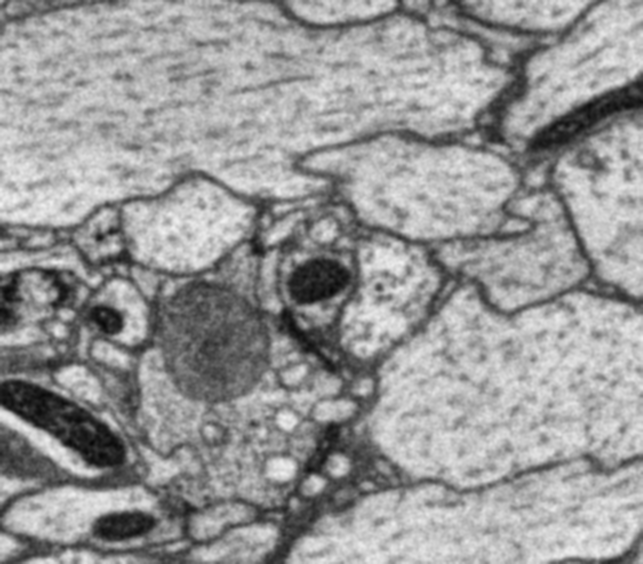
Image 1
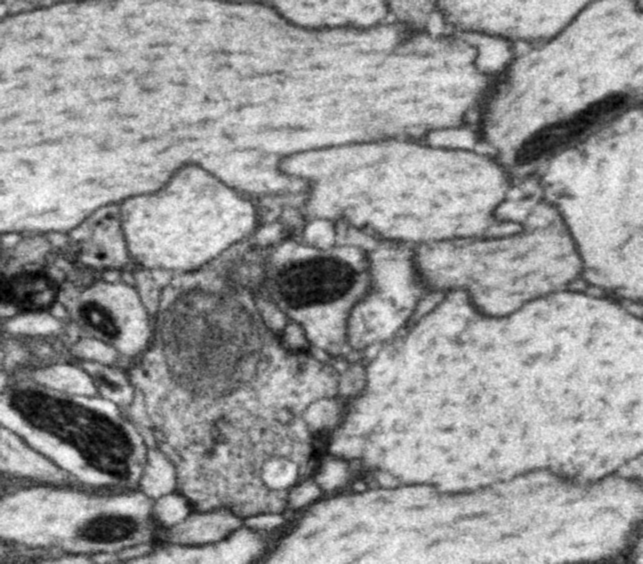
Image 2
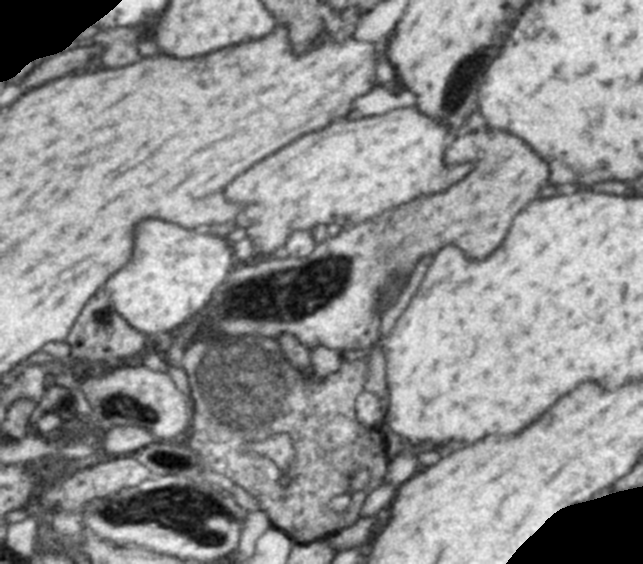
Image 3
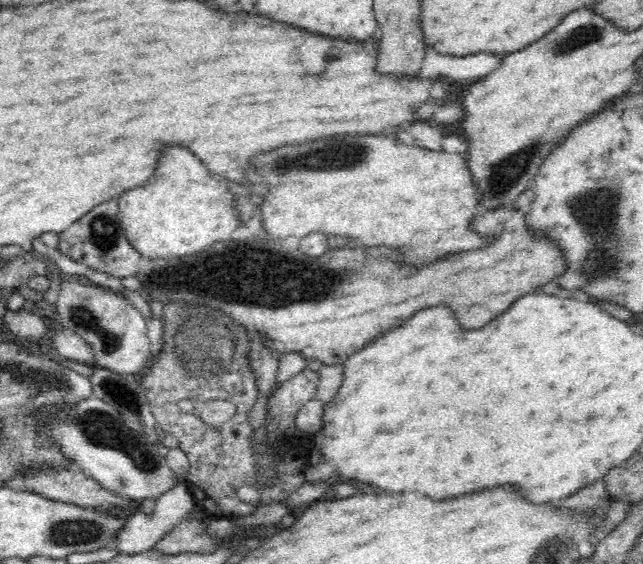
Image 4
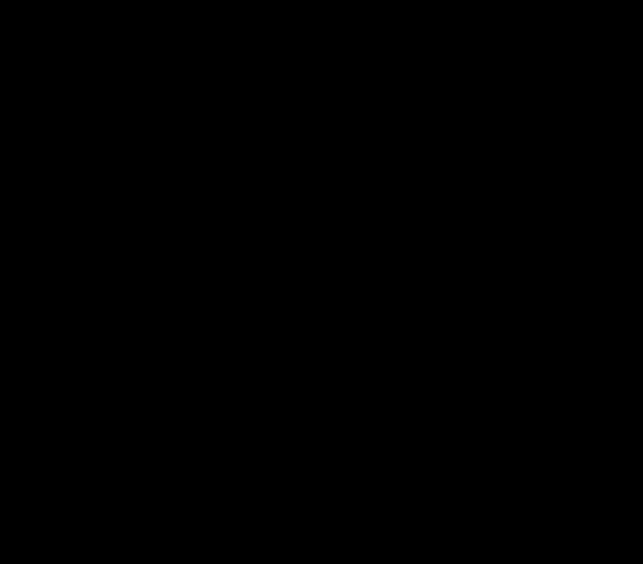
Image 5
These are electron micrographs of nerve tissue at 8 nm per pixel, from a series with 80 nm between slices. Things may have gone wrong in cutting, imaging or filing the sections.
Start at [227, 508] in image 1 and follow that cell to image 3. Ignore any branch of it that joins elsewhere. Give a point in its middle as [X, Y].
[306, 560]

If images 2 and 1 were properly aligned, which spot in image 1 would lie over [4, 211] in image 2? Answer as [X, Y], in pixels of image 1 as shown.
[4, 211]

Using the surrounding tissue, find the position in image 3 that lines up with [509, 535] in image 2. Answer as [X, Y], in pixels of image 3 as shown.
[593, 441]

